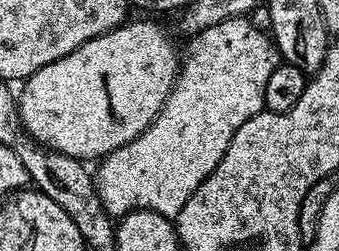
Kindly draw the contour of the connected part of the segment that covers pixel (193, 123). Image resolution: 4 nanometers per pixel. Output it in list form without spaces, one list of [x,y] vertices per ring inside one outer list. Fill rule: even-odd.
[[[237,16],[214,24],[195,35],[196,51],[192,58],[183,59],[172,91],[164,101],[164,107],[156,114],[156,119],[134,140],[122,148],[110,152],[99,163],[100,171],[95,171],[95,189],[103,208],[109,215],[123,216],[132,210],[153,210],[169,220],[182,212],[186,200],[214,172],[218,160],[226,152],[234,132],[246,124],[256,114],[264,110],[266,80],[278,64],[278,54],[270,41],[247,17]]]

